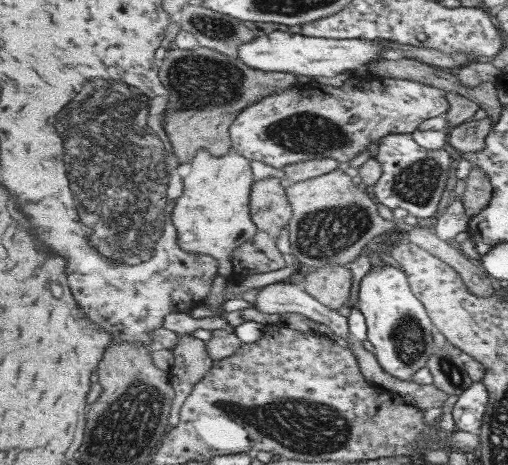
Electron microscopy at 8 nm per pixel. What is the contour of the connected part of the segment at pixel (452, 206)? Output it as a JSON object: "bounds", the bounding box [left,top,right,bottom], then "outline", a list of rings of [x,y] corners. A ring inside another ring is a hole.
{"bounds":[433,196,471,242],"outline":[[[452,196],[447,209],[440,218],[437,218],[433,229],[440,239],[453,242],[460,232],[469,230],[470,220],[471,216],[468,216],[466,207],[464,207],[464,198]]]}

